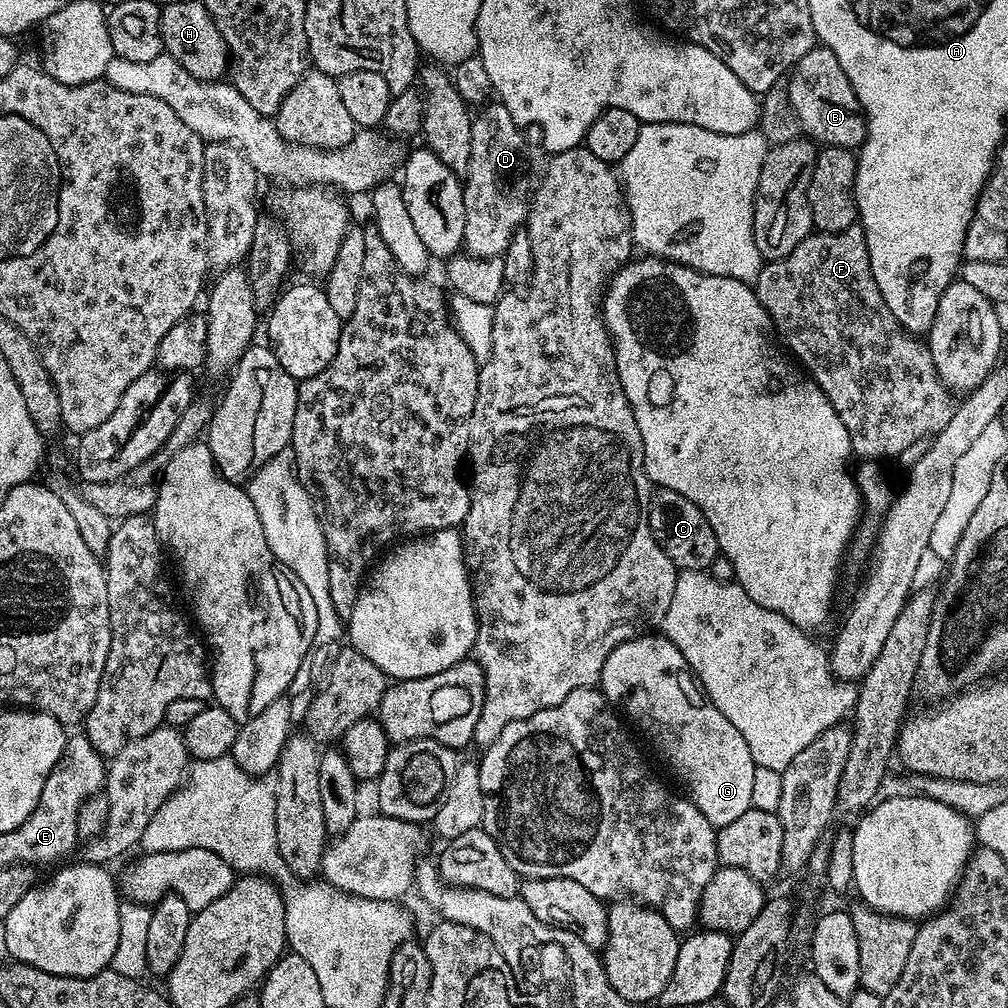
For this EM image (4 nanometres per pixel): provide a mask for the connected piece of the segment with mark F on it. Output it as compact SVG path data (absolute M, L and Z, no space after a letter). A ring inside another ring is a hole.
M860 223L851 224L849 228L841 232L813 231L802 242L798 242L798 246L794 246L794 250L790 250L790 254L786 254L780 260L767 261L755 278L754 287L758 302L762 302L769 320L772 321L775 335L779 337L782 344L782 339L784 339L783 347L795 357L799 367L819 386L822 394L826 394L826 398L830 402L830 406L834 406L838 418L842 418L842 426L846 426L846 434L850 434L853 457L861 456L859 459L864 462L880 462L883 461L883 456L899 458L911 444L917 444L940 432L942 426L946 426L946 422L950 422L954 407L953 393L941 382L927 343L907 332L890 314L890 308L886 306L886 302L882 298L882 290L878 290L878 282L874 282L874 274L870 270L870 254L866 246L866 234Z

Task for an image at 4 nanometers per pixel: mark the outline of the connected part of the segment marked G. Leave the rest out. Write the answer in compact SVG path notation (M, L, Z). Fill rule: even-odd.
M662 634L635 636L633 640L622 642L613 650L610 658L606 658L606 666L602 666L598 687L609 704L619 709L625 717L628 715L648 735L648 740L656 747L657 754L672 767L673 774L684 783L683 791L688 799L694 806L698 806L698 810L702 810L702 814L706 814L708 821L717 830L742 818L746 810L753 808L752 785L757 766L754 758L750 758L750 746L746 746L742 734L734 730L734 725L726 719L726 714L722 714L722 710L718 710L709 702L696 675L690 670L682 650L678 650L674 642L670 642Z

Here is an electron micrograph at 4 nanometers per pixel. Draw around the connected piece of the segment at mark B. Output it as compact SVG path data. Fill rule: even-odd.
M817 46L811 48L806 54L802 54L800 61L788 73L786 83L790 94L790 106L794 106L794 114L798 114L798 122L807 139L829 148L859 149L868 134L864 110L860 107L858 98L854 94L854 86L850 86L850 78L846 78L846 70L842 70L842 66L838 66L838 58L834 58L834 54L829 48Z

